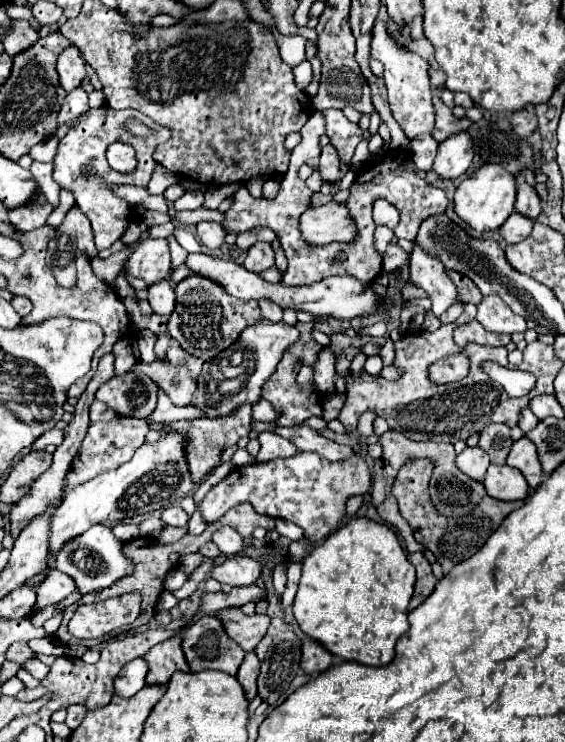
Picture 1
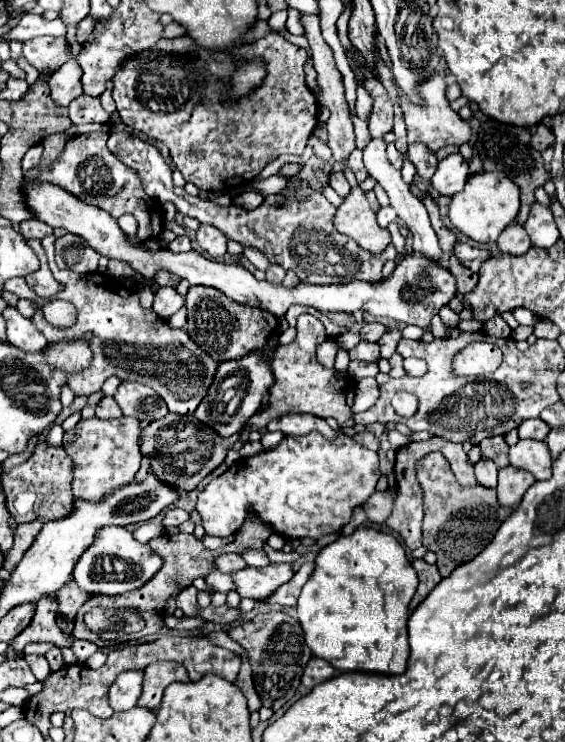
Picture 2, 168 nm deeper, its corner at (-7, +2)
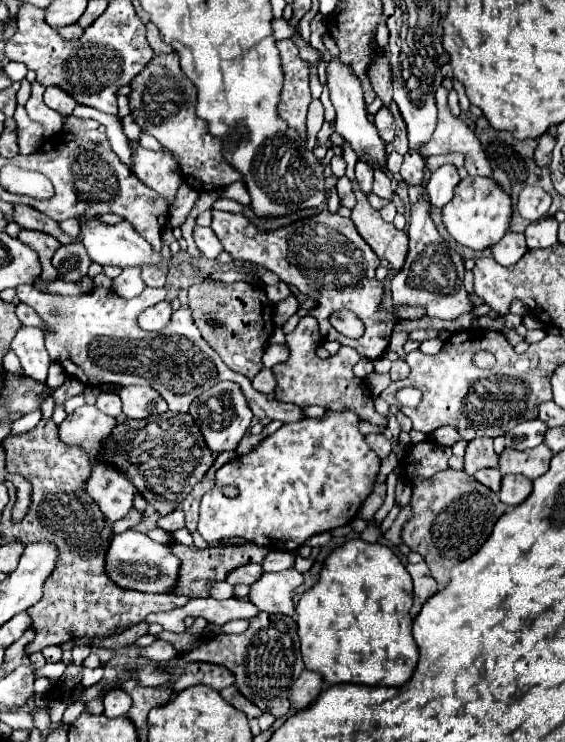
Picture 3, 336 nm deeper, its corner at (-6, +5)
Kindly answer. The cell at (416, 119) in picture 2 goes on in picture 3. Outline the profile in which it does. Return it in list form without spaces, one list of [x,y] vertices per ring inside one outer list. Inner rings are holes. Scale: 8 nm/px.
[[[443,86],[437,90],[435,102],[439,110],[439,122],[431,140],[425,142],[425,146],[421,146],[421,154],[431,156],[431,154],[461,152],[465,156],[465,168],[471,176],[491,176],[491,166],[481,148],[481,142],[463,120],[455,118],[449,112],[447,90]]]

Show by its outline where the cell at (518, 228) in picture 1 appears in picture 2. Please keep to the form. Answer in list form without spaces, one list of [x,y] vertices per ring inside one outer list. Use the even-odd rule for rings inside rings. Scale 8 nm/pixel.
[[[518,223],[506,227],[498,237],[498,249],[506,255],[524,255],[530,249],[530,237],[526,229]]]

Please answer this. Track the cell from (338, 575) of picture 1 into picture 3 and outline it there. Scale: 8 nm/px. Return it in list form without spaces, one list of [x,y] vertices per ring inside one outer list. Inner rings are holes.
[[[353,538],[333,548],[323,562],[317,584],[305,590],[297,604],[297,626],[305,668],[323,674],[327,684],[353,682],[365,686],[403,686],[419,660],[417,644],[411,634],[411,604],[413,580],[389,546]]]

